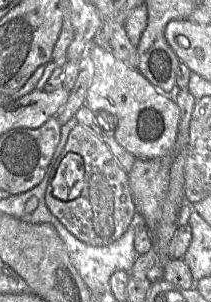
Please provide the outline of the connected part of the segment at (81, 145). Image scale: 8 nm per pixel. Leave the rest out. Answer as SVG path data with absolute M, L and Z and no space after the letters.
M76 124L70 131L66 145L56 162L69 153L79 154L84 161L84 187L81 194L72 201L62 201L53 195L50 178L45 192L45 201L50 212L82 242L91 246L103 247L117 241L127 229L137 221L142 221L133 200L125 172L108 145L89 127Z

